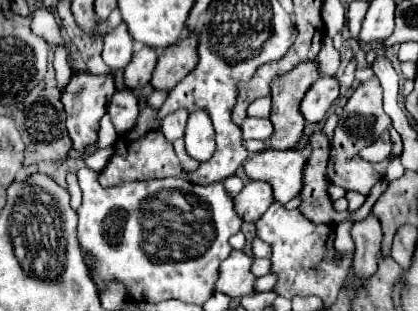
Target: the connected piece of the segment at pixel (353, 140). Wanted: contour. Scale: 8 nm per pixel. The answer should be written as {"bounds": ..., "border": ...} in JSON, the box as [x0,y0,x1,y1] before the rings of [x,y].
{"bounds":[327,79,401,195],"border":[[[369,79],[365,83],[361,83],[355,93],[349,97],[347,105],[341,111],[339,123],[333,131],[333,139],[331,139],[331,153],[329,153],[329,165],[327,165],[327,177],[333,185],[343,187],[345,191],[359,191],[363,195],[369,195],[371,187],[381,181],[385,177],[385,169],[387,169],[387,161],[381,163],[369,163],[365,159],[361,159],[359,151],[363,147],[369,147],[379,135],[383,135],[385,131],[389,131],[391,135],[391,157],[401,153],[401,137],[399,133],[393,129],[389,115],[383,111],[383,99],[381,99],[381,85],[379,79]]]}

